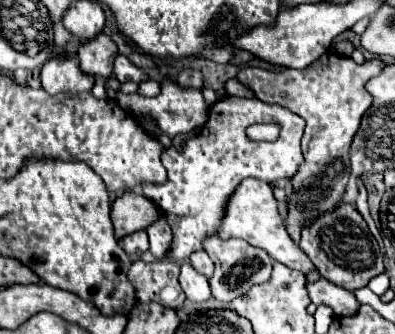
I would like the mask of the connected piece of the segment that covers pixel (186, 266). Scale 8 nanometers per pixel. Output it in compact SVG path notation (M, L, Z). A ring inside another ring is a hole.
M188 260L182 262L182 270L180 270L180 286L186 294L186 298L194 304L202 304L206 300L212 298L212 292L210 292L210 284L208 284L208 278L204 278L202 274L198 274Z

